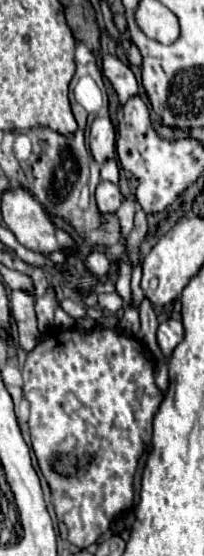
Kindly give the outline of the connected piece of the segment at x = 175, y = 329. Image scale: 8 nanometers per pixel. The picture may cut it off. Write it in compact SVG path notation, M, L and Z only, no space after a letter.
M167 319L165 323L159 325L157 329L157 343L163 351L163 355L169 359L173 349L179 345L179 341L183 339L183 325L181 321L175 321L175 319Z

